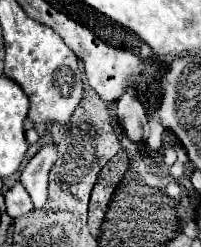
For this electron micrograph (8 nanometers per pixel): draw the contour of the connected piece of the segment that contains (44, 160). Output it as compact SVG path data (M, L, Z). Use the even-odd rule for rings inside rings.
M50 142L42 146L36 156L24 166L20 182L24 184L26 192L30 194L36 208L42 208L48 194L48 172L58 158L58 144Z

